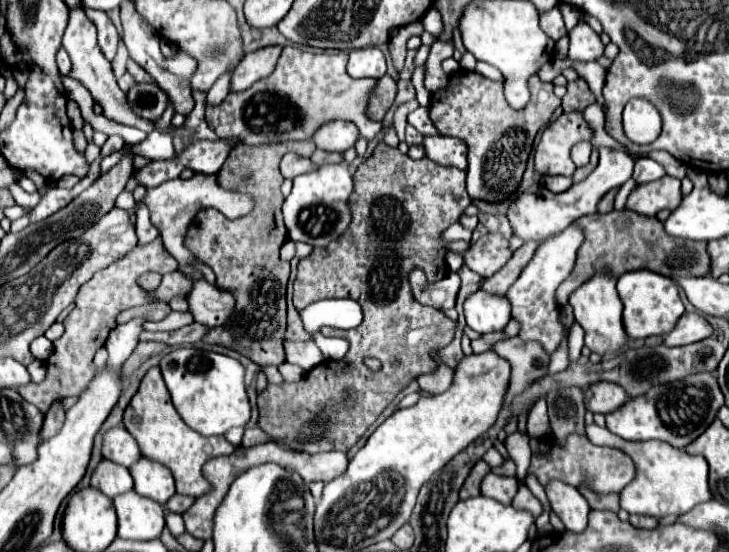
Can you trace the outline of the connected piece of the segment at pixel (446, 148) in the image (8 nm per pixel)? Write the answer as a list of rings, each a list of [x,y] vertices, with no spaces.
[[[425,135],[423,147],[425,155],[437,165],[467,169],[467,145],[461,139],[443,137],[443,135]]]

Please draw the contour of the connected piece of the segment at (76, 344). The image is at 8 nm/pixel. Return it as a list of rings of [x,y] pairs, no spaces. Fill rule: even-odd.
[[[157,237],[147,245],[131,249],[121,259],[113,261],[107,269],[95,273],[87,283],[83,283],[79,287],[79,293],[75,297],[75,307],[63,321],[65,333],[55,341],[55,351],[45,361],[45,365],[47,365],[45,381],[43,383],[31,381],[31,383],[19,387],[17,389],[19,395],[25,401],[29,401],[31,405],[35,405],[41,413],[47,413],[49,407],[53,405],[53,401],[57,401],[57,397],[63,399],[69,395],[79,395],[83,391],[83,387],[91,381],[91,377],[95,375],[93,355],[99,347],[105,345],[107,333],[115,327],[115,317],[129,307],[159,301],[157,297],[151,297],[151,293],[147,289],[143,289],[137,279],[143,273],[161,273],[163,275],[163,273],[169,273],[175,269],[177,269],[175,257],[171,257],[167,253],[161,237]]]

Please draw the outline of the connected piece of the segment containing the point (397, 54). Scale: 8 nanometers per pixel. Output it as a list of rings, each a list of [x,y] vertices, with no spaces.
[[[417,21],[417,23],[411,23],[411,25],[405,25],[399,29],[399,33],[395,37],[391,37],[389,41],[389,51],[391,51],[391,57],[393,57],[393,63],[395,63],[395,69],[401,71],[403,67],[403,61],[405,61],[405,53],[407,53],[407,39],[411,35],[421,35],[423,33],[423,25]]]

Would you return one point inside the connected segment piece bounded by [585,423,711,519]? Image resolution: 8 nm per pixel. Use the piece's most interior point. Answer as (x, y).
(669, 481)

